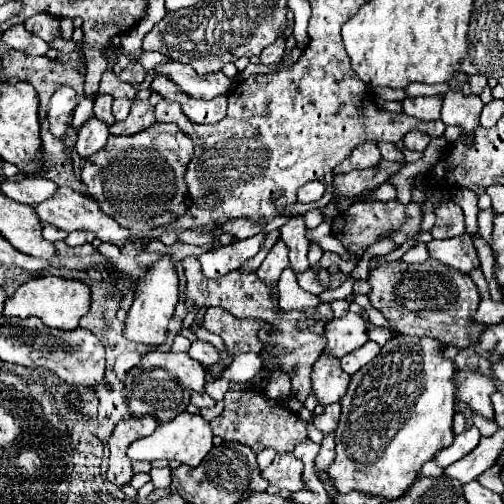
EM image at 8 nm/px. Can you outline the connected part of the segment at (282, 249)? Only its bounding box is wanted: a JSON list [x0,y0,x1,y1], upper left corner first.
[256,239,288,297]

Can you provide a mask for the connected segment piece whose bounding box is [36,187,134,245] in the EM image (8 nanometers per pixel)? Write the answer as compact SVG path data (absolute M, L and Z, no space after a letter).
M58 187L58 191L50 199L38 203L36 213L38 213L42 223L50 223L50 225L54 225L54 227L58 227L62 231L68 231L68 233L70 231L92 231L92 233L98 235L100 241L110 241L114 245L126 245L126 243L134 241L130 231L120 229L118 223L114 223L112 217L104 215L94 199L90 199L86 195L80 195L80 193L72 191L70 187Z

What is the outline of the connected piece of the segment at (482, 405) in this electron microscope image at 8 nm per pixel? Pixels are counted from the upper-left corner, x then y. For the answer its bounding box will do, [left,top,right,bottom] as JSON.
[454,369,496,419]

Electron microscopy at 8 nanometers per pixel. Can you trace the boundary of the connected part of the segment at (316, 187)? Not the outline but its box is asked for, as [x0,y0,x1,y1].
[298,181,324,203]

